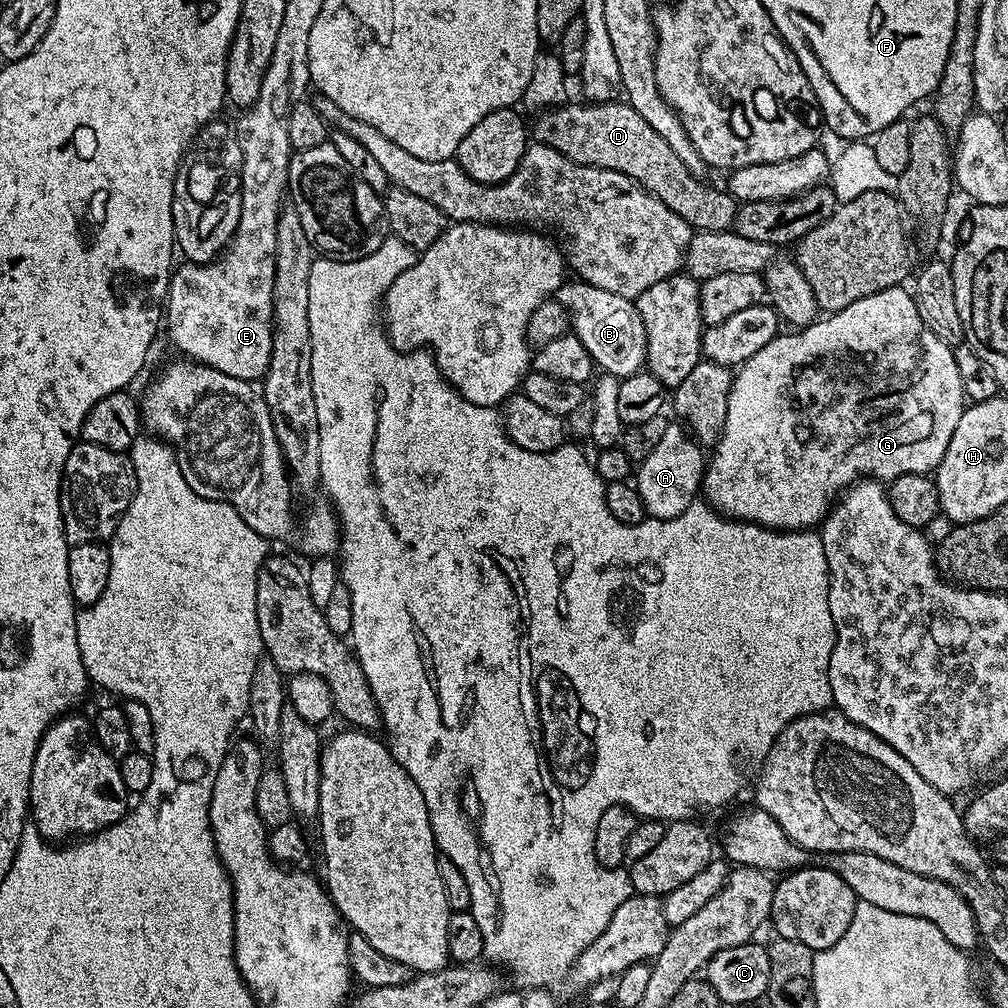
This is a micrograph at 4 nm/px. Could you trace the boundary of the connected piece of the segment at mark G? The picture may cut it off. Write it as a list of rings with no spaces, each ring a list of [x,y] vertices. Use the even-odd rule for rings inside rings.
[[[907,287],[887,288],[881,292],[870,294],[866,298],[858,298],[858,302],[850,302],[850,306],[846,306],[842,310],[825,315],[823,318],[817,318],[812,324],[806,325],[799,330],[789,331],[789,336],[778,334],[770,342],[766,342],[766,346],[762,346],[762,350],[758,350],[758,354],[754,354],[754,358],[750,358],[744,364],[739,365],[735,369],[732,378],[732,389],[730,390],[730,406],[726,410],[726,426],[722,430],[720,440],[711,449],[710,459],[707,461],[704,470],[704,482],[702,485],[702,496],[707,503],[711,504],[715,511],[722,516],[727,516],[729,520],[744,520],[747,524],[758,524],[762,528],[775,528],[786,532],[798,532],[801,530],[812,530],[823,521],[828,515],[830,509],[837,503],[838,497],[845,490],[852,487],[861,478],[871,478],[881,482],[890,482],[894,478],[898,478],[902,474],[928,474],[935,470],[942,462],[942,458],[946,454],[946,446],[950,446],[950,438],[954,434],[954,426],[958,426],[958,418],[962,418],[966,407],[966,397],[962,390],[962,378],[958,375],[958,362],[953,345],[942,342],[942,338],[938,338],[938,334],[934,334],[934,330],[930,330],[926,326],[926,322],[922,322],[922,318],[916,309],[916,301],[911,291],[907,292]]]

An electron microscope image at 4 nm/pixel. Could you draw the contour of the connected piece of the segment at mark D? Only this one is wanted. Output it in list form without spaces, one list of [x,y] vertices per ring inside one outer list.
[[[569,102],[560,105],[559,108],[549,108],[535,117],[536,125],[533,123],[530,128],[530,136],[535,143],[545,144],[558,154],[570,158],[575,164],[590,166],[591,168],[605,168],[614,170],[618,174],[626,174],[638,186],[645,188],[654,198],[668,206],[674,214],[686,221],[693,230],[701,232],[726,232],[736,223],[736,211],[738,201],[723,187],[711,188],[708,184],[703,184],[703,179],[697,178],[689,168],[670,150],[666,138],[658,134],[658,130],[650,127],[650,122],[638,114],[638,110],[631,108],[627,102],[609,103],[589,103],[581,102],[575,104]]]

